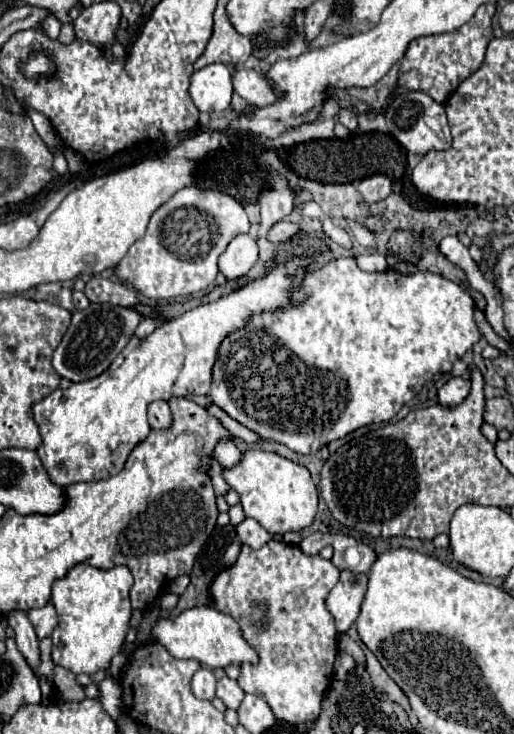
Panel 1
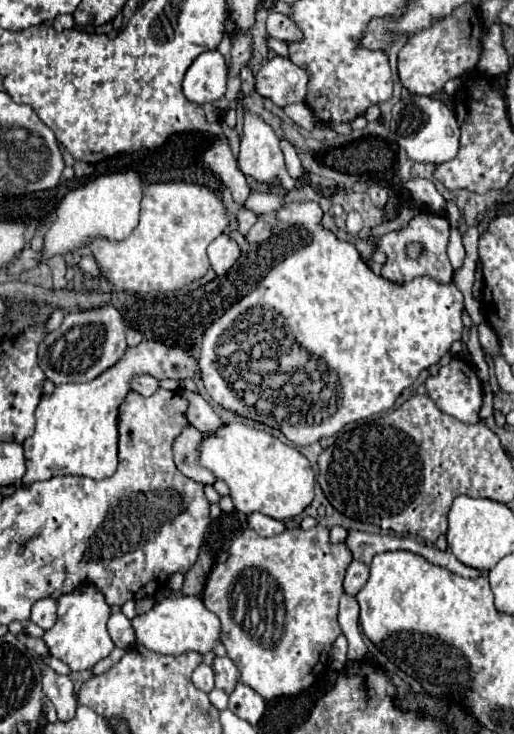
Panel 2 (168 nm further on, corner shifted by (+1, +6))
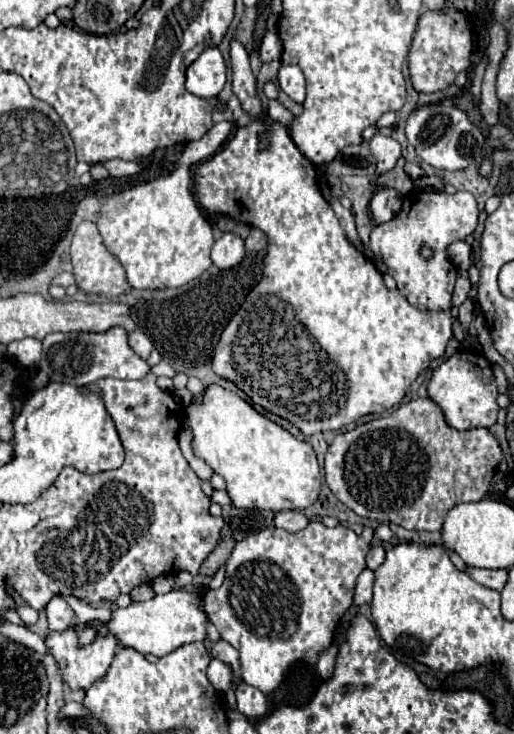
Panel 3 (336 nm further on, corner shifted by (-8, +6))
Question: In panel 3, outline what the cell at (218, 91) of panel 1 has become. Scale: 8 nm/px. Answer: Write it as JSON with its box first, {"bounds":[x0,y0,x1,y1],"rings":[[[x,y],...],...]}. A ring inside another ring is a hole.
{"bounds":[185,47,227,99],"rings":[[[207,47],[189,67],[187,67],[185,87],[189,93],[211,99],[217,97],[227,81],[225,61],[217,47]]]}

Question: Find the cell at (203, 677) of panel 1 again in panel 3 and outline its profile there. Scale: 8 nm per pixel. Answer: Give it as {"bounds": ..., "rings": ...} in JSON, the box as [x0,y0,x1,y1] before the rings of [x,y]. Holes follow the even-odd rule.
{"bounds":[207,659,233,693],"rings":[[[213,659],[209,663],[209,669],[207,669],[207,677],[211,681],[211,685],[221,691],[221,693],[227,693],[229,687],[233,685],[233,671],[229,665],[225,665],[223,661],[219,659]]]}

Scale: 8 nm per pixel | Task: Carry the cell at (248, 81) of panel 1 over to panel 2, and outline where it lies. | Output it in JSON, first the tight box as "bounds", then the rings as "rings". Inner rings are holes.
{"bounds":[256,57,308,107],"rings":[[[274,57],[256,73],[256,93],[278,107],[304,103],[308,93],[308,73],[290,59]]]}

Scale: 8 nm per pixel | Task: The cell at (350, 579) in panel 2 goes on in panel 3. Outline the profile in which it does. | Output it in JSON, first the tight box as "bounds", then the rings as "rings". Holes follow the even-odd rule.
{"bounds":[367,543,385,569],"rings":[[[375,543],[367,553],[367,567],[377,569],[385,561],[385,547],[381,543]]]}

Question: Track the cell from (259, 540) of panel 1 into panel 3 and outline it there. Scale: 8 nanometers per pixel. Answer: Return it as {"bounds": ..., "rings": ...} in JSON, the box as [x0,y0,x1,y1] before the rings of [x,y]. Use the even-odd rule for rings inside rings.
{"bounds":[275,511,309,533],"rings":[[[279,511],[275,515],[275,525],[281,529],[287,529],[291,533],[305,529],[307,523],[309,523],[309,519],[301,511]]]}

